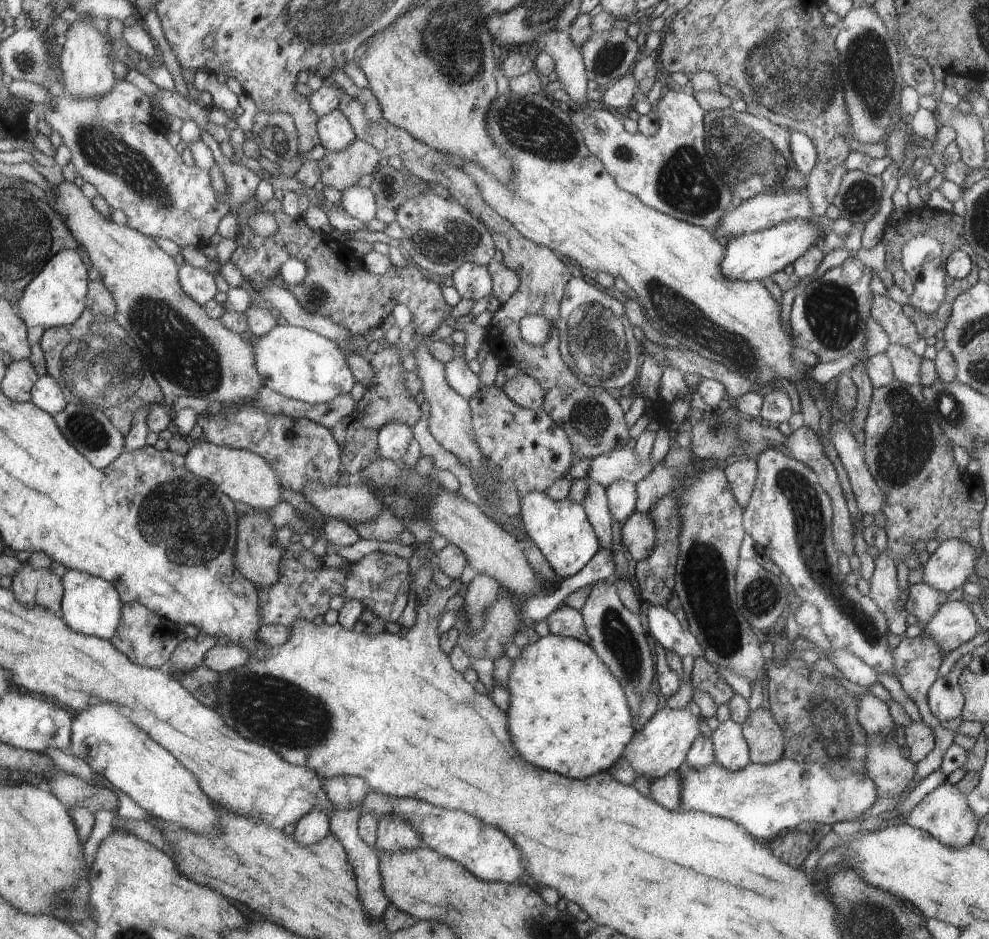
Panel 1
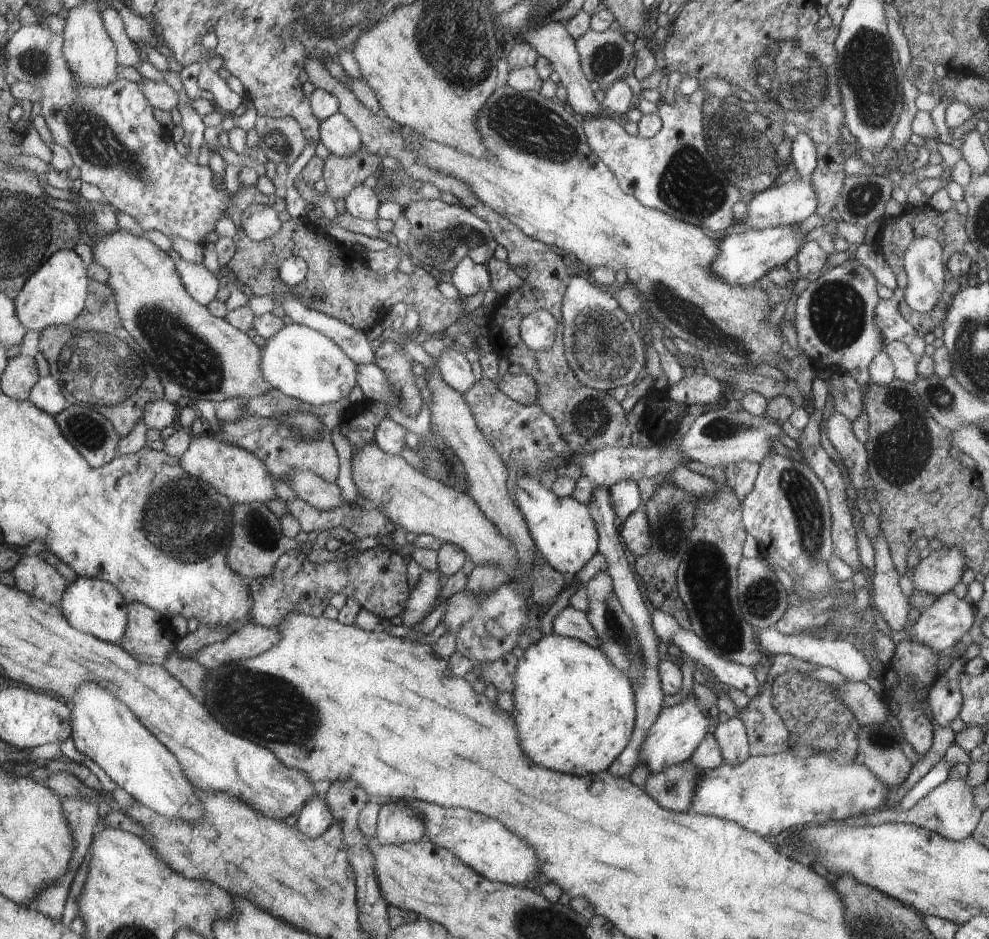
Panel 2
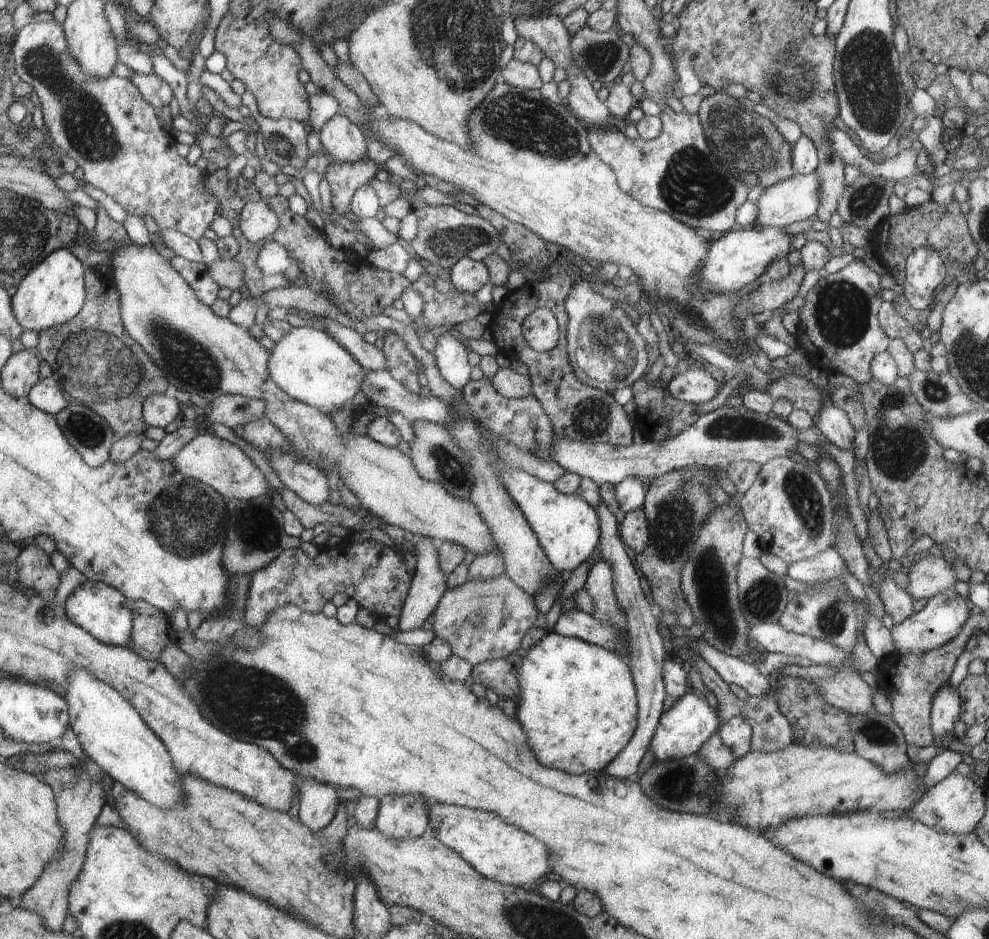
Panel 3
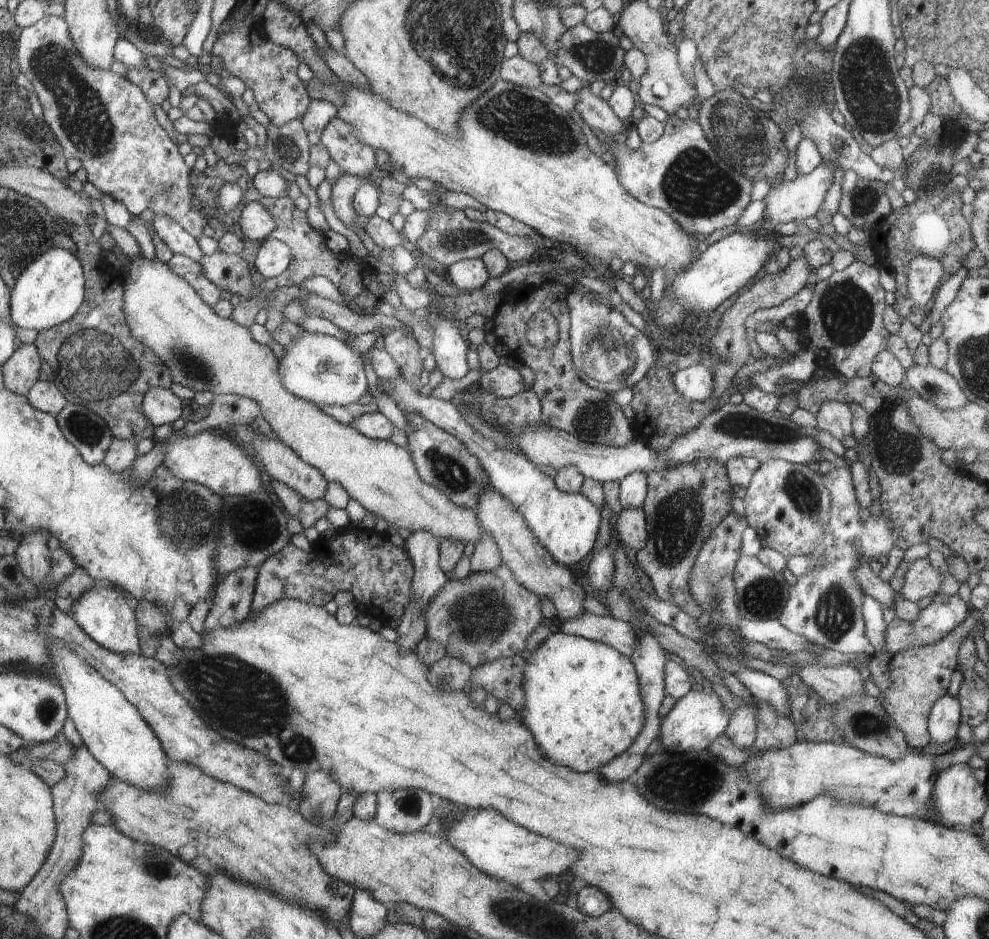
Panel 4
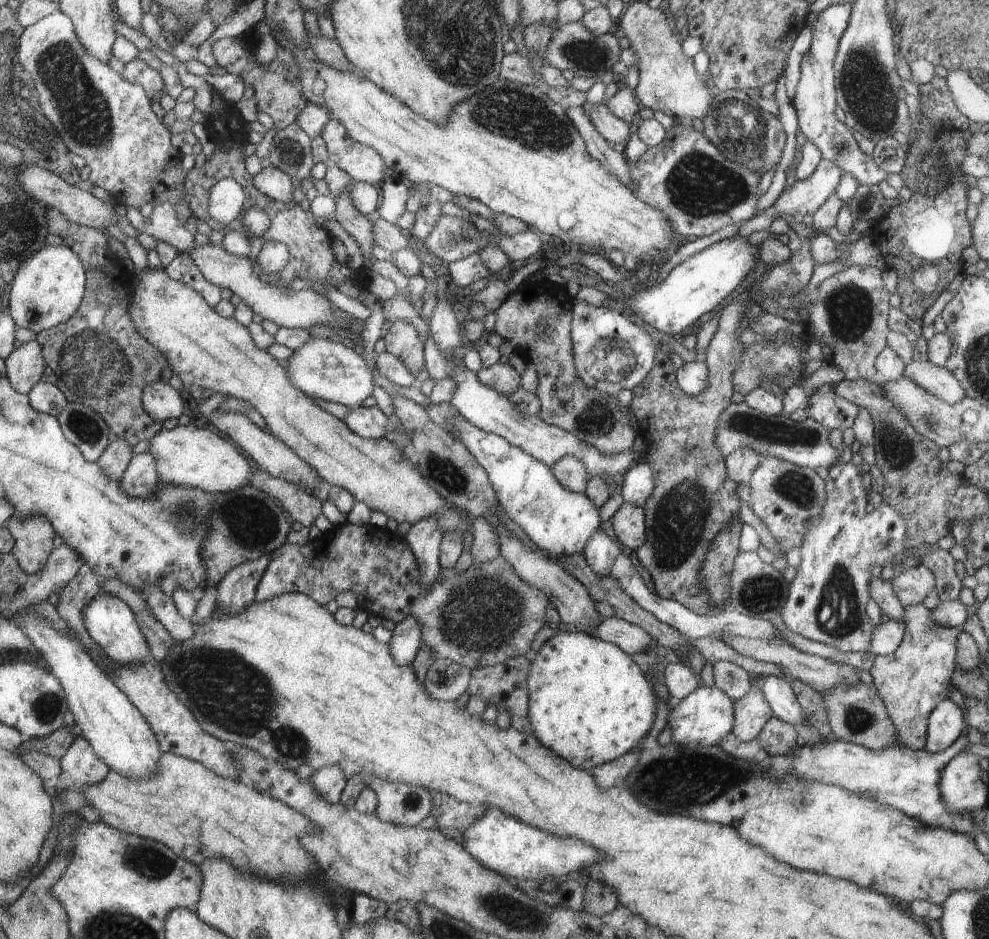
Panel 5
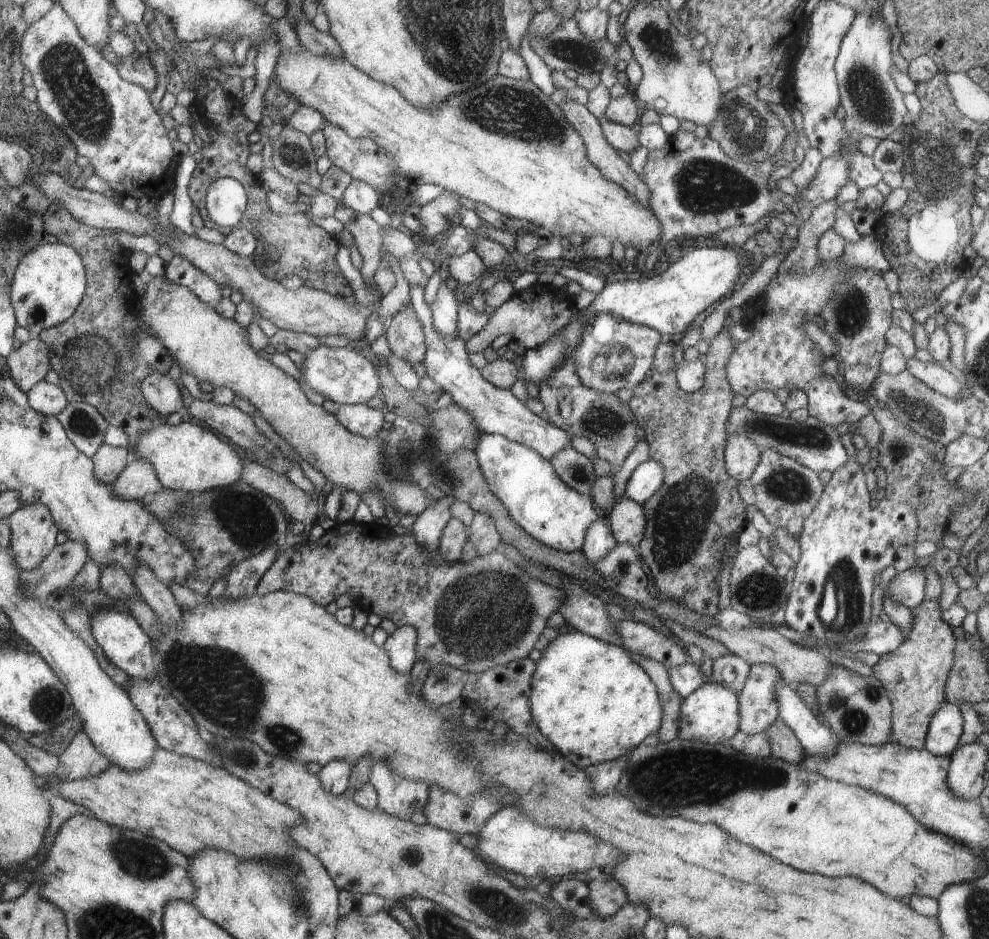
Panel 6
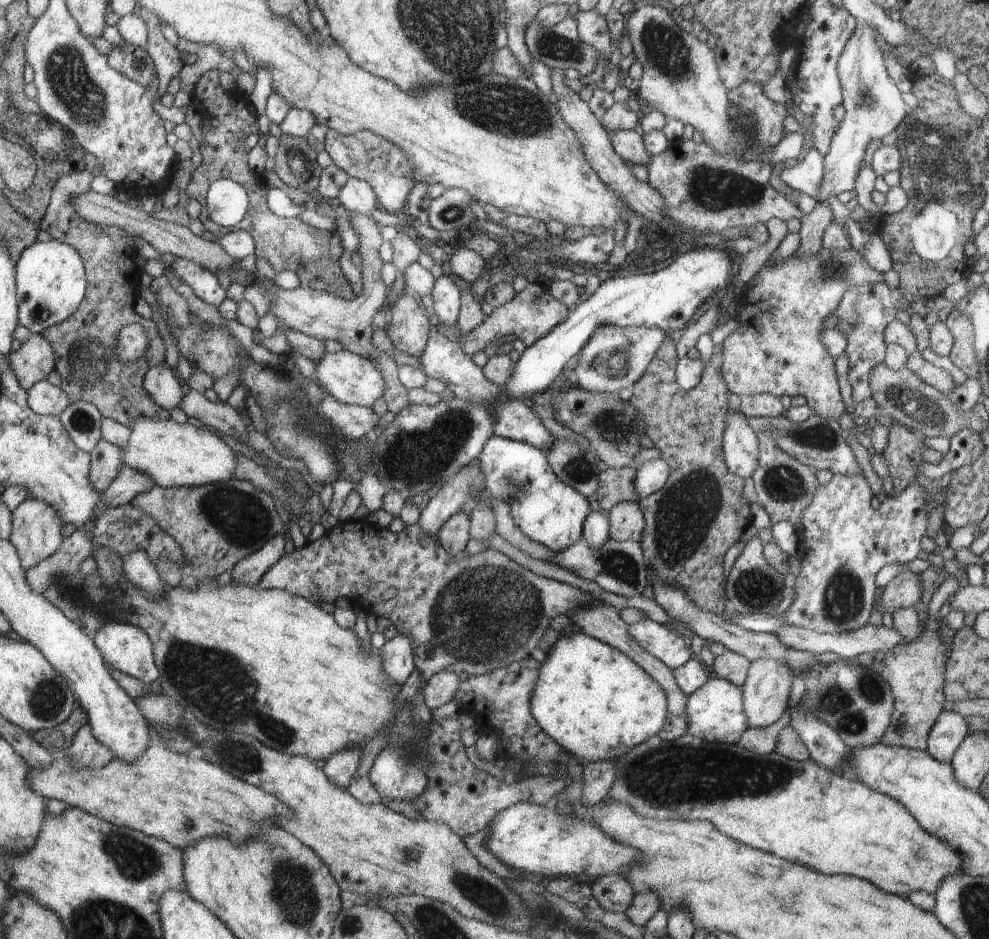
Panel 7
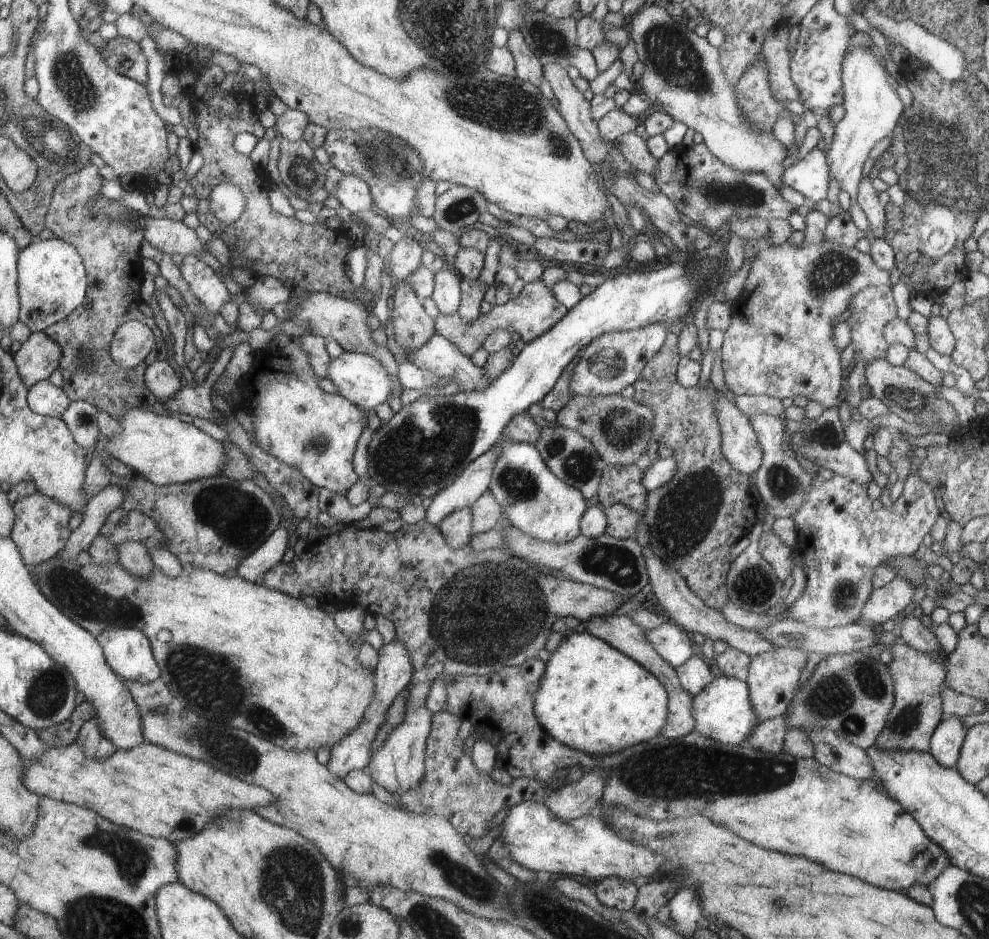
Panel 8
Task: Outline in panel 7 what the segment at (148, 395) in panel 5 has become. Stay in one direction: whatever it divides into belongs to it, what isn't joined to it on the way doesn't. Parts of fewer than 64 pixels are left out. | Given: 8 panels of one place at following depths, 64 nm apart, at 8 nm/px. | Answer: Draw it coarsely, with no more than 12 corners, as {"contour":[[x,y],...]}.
{"contour":[[167,364],[152,367],[144,387],[168,412],[184,396],[178,374]]}

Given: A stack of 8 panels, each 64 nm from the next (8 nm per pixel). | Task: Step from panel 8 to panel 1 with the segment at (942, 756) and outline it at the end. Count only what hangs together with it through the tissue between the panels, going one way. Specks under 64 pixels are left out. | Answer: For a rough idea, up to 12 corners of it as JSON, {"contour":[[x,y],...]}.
{"contour":[[962,656],[950,674],[928,690],[928,706],[940,723],[962,716],[959,678],[972,659]]}

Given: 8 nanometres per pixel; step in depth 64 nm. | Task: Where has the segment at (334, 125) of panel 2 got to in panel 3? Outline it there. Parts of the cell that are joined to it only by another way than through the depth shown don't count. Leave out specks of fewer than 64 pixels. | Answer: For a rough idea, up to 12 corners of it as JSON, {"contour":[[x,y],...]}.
{"contour":[[336,113],[319,132],[332,160],[368,158],[364,132]]}

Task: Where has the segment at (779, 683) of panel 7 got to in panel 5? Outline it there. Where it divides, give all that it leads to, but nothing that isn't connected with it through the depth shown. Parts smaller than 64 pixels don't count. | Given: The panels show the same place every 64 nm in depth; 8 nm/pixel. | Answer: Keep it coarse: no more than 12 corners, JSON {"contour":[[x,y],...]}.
{"contour":[[764,689],[736,701],[734,728],[742,742],[761,734],[774,712]]}

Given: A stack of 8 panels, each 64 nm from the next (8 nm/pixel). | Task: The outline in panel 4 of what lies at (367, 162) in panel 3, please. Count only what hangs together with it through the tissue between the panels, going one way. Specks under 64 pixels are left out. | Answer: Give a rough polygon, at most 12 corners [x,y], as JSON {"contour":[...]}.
{"contour":[[343,171],[330,182],[336,216],[346,226],[356,222],[353,198],[372,178]]}

